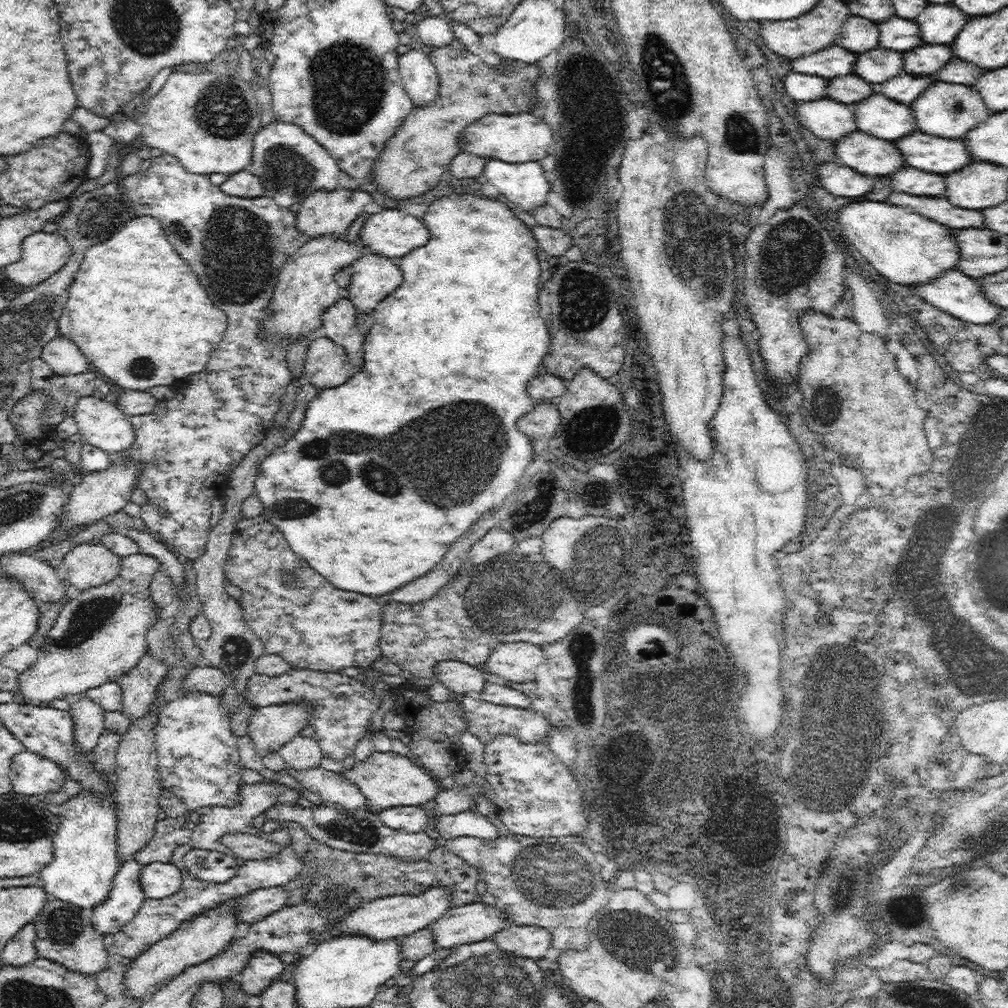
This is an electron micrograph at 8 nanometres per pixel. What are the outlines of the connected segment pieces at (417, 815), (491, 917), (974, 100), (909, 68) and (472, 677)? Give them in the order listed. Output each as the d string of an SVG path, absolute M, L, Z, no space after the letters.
M424 806L384 808L377 814L382 823L400 831L416 833L426 830L428 826L429 817Z
M474 901L470 904L450 907L439 920L432 924L431 928L437 947L454 948L459 944L476 943L492 938L496 932L507 928L510 924L513 924L510 917L498 905L488 905L482 901Z
M936 82L932 88L928 88L912 104L912 108L918 120L918 128L922 132L932 136L944 136L944 138L964 138L968 130L972 130L974 126L978 126L990 116L990 110L974 86L946 84L946 82Z
M924 44L904 52L904 70L912 74L936 74L948 60L952 50L944 44Z
M444 660L437 665L435 670L436 678L452 693L478 692L481 694L487 684L482 667L472 667L459 661Z

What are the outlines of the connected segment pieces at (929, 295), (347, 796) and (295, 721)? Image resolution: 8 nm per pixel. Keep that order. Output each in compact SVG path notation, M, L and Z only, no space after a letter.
M947 270L944 274L940 274L936 280L930 280L926 284L914 284L916 289L920 290L920 295L926 298L926 302L934 304L936 308L952 314L952 316L958 316L966 322L972 322L972 324L992 324L1000 318L1000 306L988 302L988 298L984 296L984 292L980 290L980 284L970 278L970 276L964 276L962 272L958 270Z
M316 765L310 770L295 770L292 767L284 768L285 773L295 778L304 790L320 795L323 802L336 803L344 808L366 809L366 797L360 793L356 785L348 782L341 773L327 772L322 767Z
M274 704L257 708L250 718L247 734L262 758L278 751L311 720L313 710L307 704Z

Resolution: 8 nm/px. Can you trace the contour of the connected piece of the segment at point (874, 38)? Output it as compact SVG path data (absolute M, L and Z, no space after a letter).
M848 16L844 22L840 36L836 36L836 44L844 46L850 52L866 52L878 46L878 26L872 20L864 20L860 16Z

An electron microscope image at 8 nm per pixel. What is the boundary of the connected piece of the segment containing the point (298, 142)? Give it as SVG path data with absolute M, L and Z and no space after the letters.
M275 120L260 127L253 138L253 156L251 157L253 174L260 179L264 195L271 197L281 207L300 204L312 192L324 190L332 192L339 187L340 168L330 153L314 137L294 123Z

